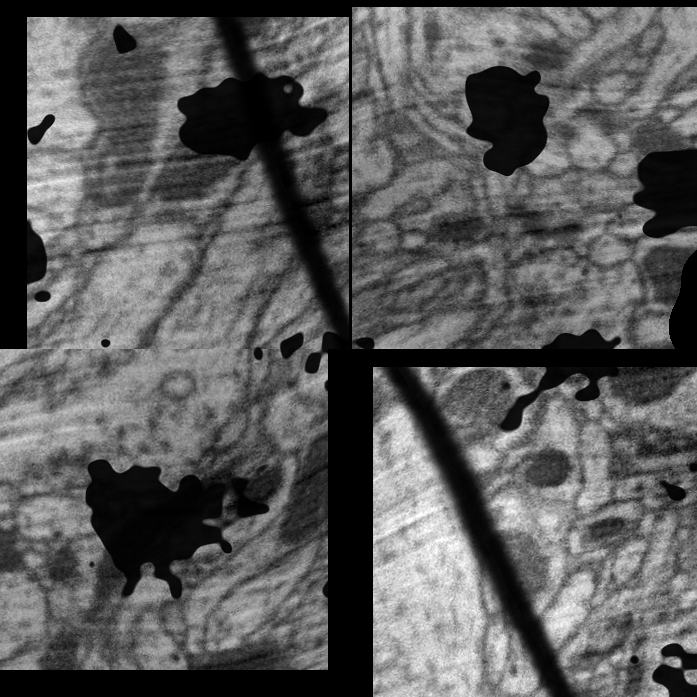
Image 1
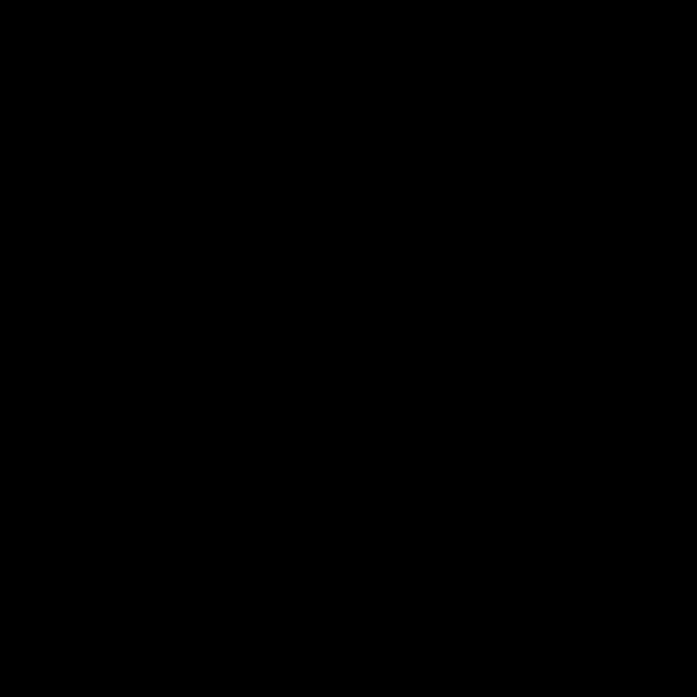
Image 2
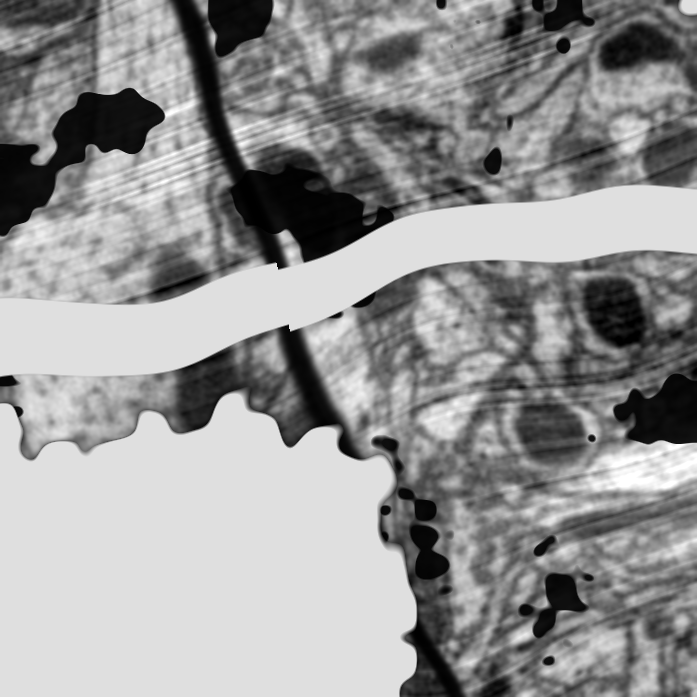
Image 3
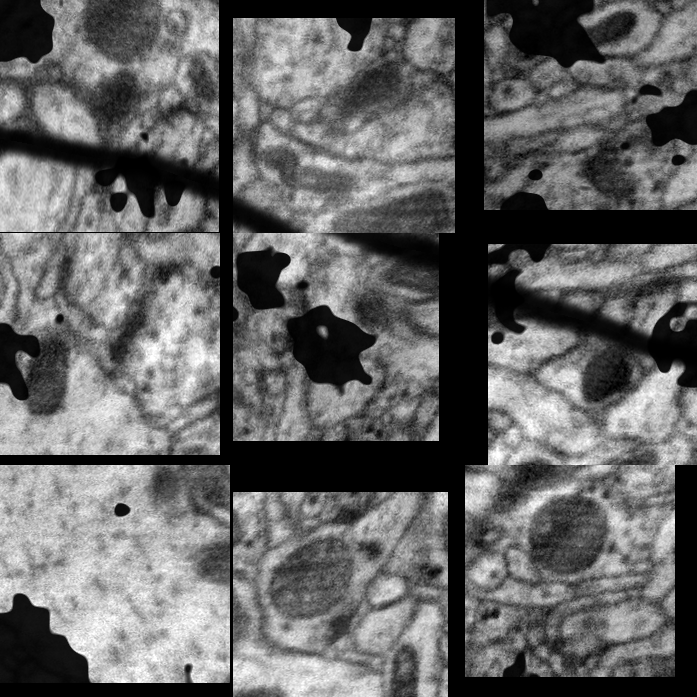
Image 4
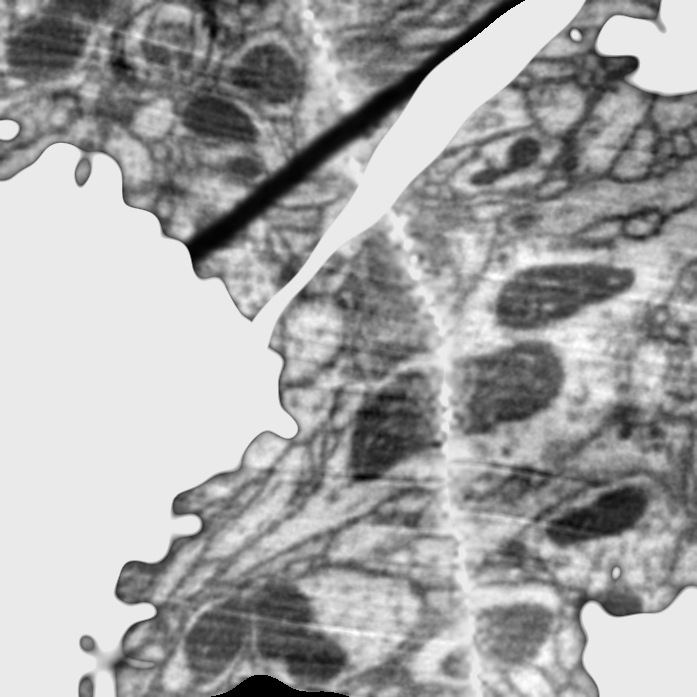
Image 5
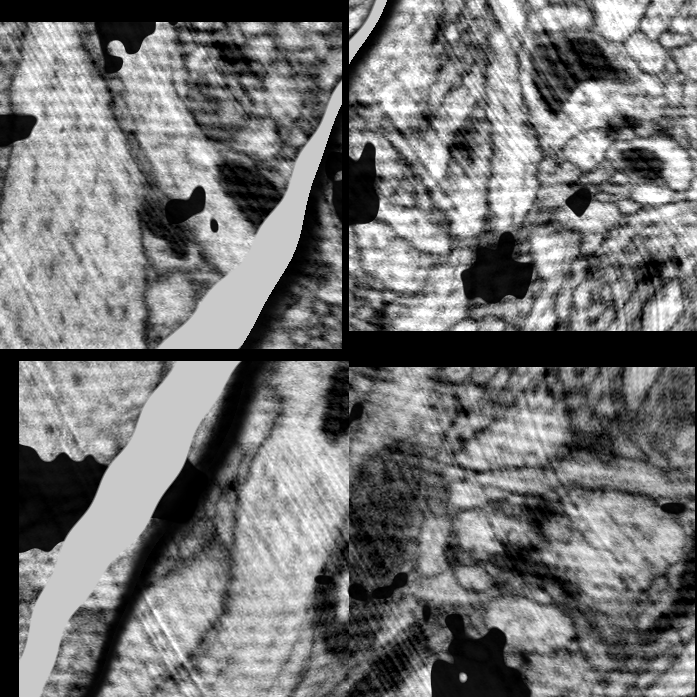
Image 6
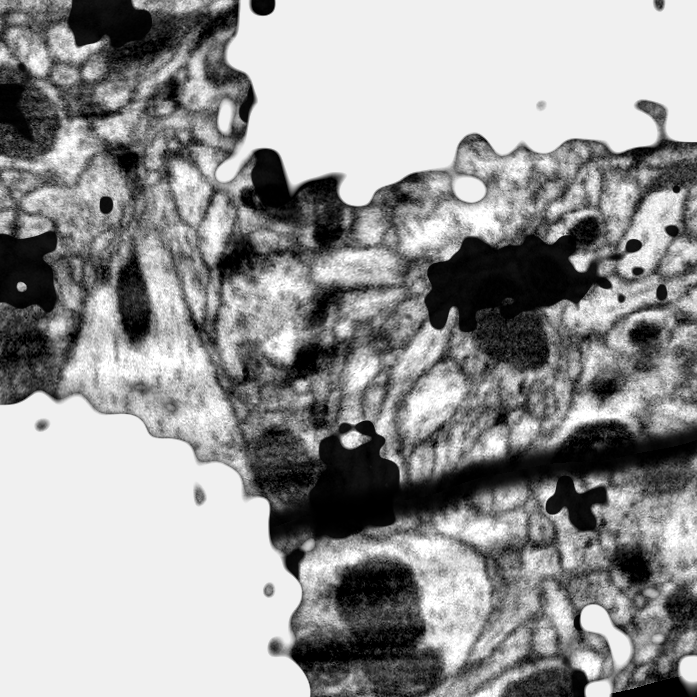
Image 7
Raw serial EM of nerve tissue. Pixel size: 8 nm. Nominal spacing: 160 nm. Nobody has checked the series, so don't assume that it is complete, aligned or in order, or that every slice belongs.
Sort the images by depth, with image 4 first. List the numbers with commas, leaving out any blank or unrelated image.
4, 7, 5, 1, 6, 3

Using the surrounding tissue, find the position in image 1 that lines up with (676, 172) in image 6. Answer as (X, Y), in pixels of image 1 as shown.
(592, 135)

